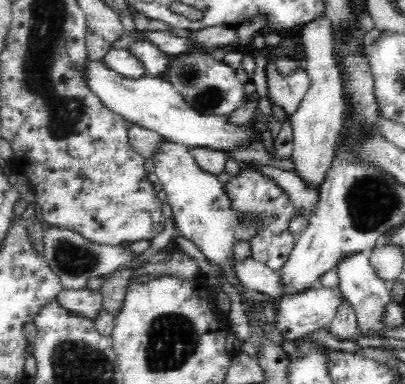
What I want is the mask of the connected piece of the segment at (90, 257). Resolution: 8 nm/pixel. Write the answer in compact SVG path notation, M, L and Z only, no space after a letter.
M56 226L44 229L40 253L42 260L58 276L64 290L80 290L86 288L86 283L94 277L108 276L118 269L130 268L135 257L130 248L124 245L96 244L75 231Z

